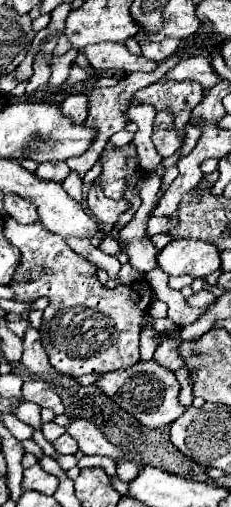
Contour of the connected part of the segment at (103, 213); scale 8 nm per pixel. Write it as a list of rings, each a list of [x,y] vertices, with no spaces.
[[[91,186],[87,192],[87,206],[101,224],[113,226],[117,222],[119,214],[129,208],[129,202],[127,200],[111,200],[103,194],[103,190],[99,186]]]

